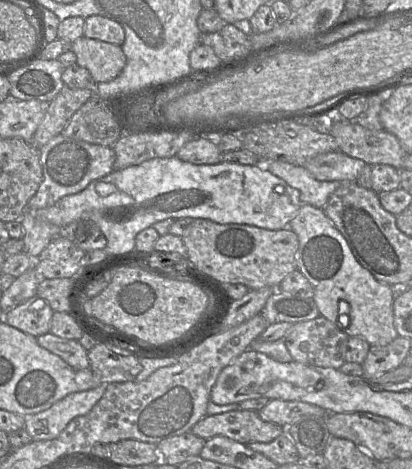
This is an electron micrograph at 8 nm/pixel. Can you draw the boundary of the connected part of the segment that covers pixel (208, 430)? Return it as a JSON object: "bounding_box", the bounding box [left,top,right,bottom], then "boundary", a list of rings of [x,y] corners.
{"bounding_box":[190,410,286,444],"boundary":[[[251,410],[206,415],[190,431],[205,440],[214,436],[225,436],[243,444],[268,443],[286,433],[284,427],[262,420],[257,411]]]}

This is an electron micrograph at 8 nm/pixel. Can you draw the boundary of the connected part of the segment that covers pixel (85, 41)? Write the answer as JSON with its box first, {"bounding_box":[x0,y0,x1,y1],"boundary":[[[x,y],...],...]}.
{"bounding_box":[72,36,127,83],"boundary":[[[82,36],[72,43],[77,64],[86,68],[97,83],[118,77],[127,63],[122,46]]]}

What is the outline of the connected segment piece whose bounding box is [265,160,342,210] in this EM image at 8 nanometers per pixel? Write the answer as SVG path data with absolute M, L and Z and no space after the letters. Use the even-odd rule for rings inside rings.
M282 160L265 163L267 170L300 192L300 201L323 210L331 194L341 186L339 181L319 181L300 165Z

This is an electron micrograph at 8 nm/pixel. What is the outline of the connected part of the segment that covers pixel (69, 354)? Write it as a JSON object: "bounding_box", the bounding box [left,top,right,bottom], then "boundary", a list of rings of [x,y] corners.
{"bounding_box":[36,333,90,369],"boundary":[[[46,333],[36,337],[37,343],[59,356],[74,369],[90,368],[87,350],[77,340],[63,339],[53,334]]]}

